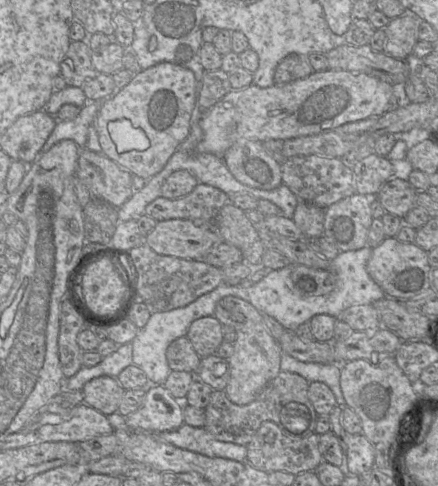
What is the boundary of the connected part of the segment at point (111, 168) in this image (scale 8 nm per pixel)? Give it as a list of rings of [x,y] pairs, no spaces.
[[[79,149],[76,176],[93,198],[119,208],[134,193],[132,174],[103,153]]]

